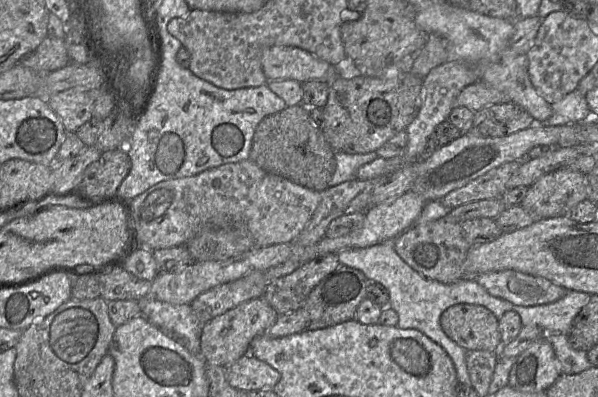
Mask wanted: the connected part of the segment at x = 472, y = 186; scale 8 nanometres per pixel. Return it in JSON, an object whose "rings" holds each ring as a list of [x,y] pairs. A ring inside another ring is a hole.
{"rings":[[[512,161],[491,169],[465,186],[448,193],[441,199],[441,203],[454,209],[475,201],[500,198],[507,191],[506,184],[520,164],[521,161]]]}

